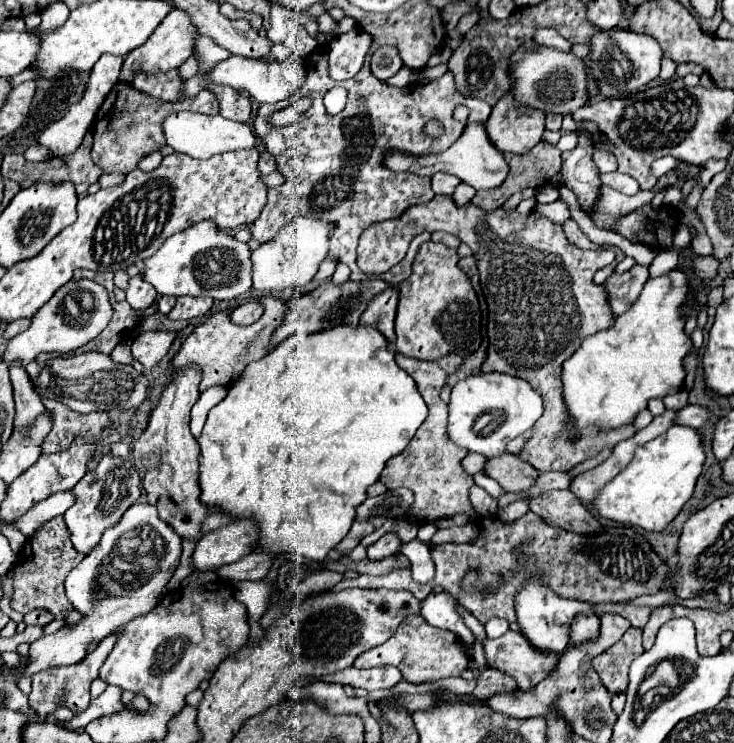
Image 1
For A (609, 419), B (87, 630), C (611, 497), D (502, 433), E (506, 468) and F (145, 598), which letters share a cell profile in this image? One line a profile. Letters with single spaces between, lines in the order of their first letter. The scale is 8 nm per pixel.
A
B F
C
D
E

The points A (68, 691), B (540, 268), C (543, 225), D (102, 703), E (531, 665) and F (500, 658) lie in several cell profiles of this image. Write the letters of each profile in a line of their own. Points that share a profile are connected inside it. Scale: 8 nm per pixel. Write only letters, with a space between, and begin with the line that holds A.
A
B C
D
E F

